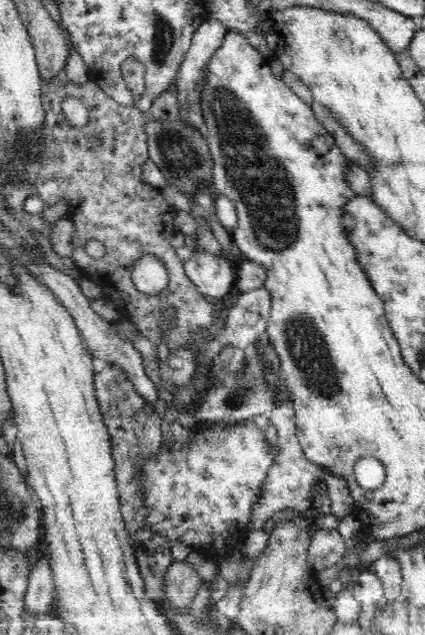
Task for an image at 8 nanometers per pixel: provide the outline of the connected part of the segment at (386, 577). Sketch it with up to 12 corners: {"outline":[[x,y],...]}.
{"outline":[[382,555],[367,571],[382,581],[382,602],[400,594],[403,574],[393,556]]}

